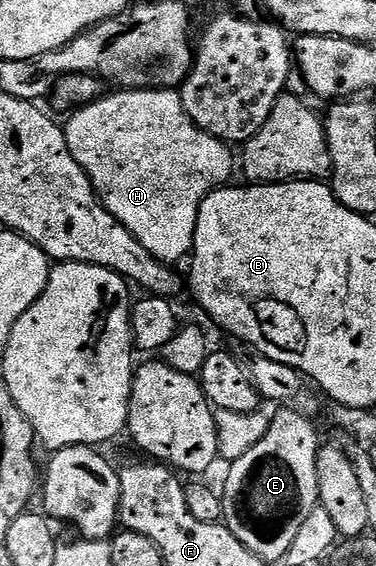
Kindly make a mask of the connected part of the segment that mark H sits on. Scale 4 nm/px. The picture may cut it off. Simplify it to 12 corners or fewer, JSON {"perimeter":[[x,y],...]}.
{"perimeter":[[176,89],[72,111],[71,156],[160,262],[193,252],[233,154]]}

